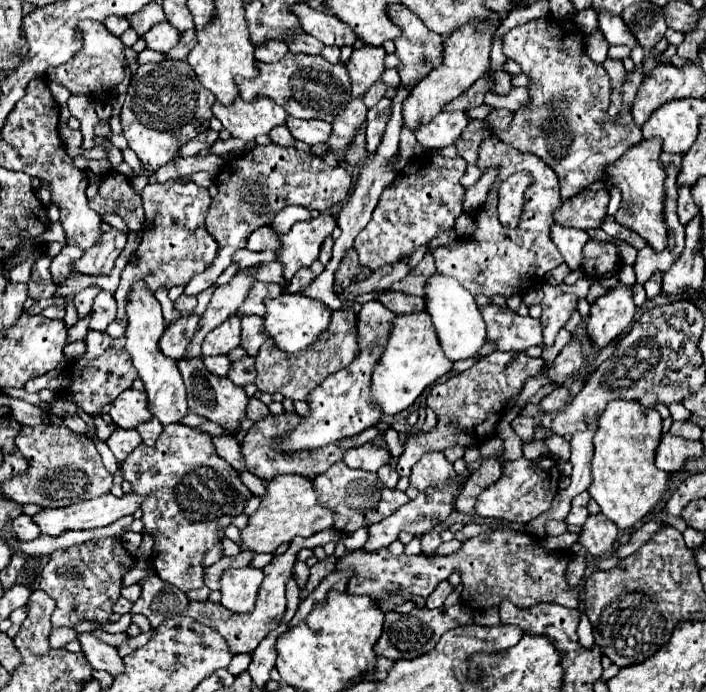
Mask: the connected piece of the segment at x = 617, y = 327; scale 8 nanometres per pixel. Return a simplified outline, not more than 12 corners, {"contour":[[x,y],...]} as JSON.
{"contour":[[618,283],[592,303],[586,329],[596,349],[628,329],[632,287]]}

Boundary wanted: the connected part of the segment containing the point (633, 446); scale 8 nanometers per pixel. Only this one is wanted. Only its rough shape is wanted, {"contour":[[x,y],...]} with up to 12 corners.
{"contour":[[608,403],[590,497],[622,531],[670,489],[658,411]]}

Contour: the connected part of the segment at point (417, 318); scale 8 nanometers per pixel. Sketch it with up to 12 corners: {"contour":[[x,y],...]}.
{"contour":[[426,311],[396,317],[372,373],[384,415],[448,375]]}

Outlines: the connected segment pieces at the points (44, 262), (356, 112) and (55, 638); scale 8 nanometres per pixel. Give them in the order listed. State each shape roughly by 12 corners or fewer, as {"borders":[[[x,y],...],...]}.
{"borders":[[[50,257],[32,267],[28,295],[32,299],[52,297],[56,285],[50,275]],[[352,99],[332,123],[326,145],[348,147],[366,123],[368,107]],[[52,629],[50,647],[64,649],[80,633],[74,629]]]}

